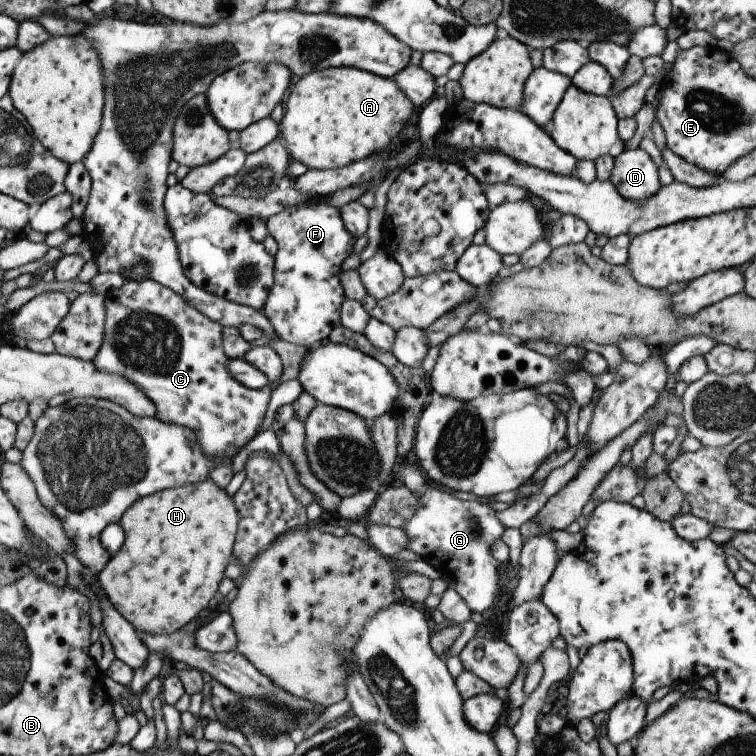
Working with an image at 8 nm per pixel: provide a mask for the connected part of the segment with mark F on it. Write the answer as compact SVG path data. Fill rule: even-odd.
M305 202L287 206L277 215L268 218L265 224L267 232L277 244L277 251L274 255L273 284L261 311L273 332L285 342L306 348L324 342L328 334L340 324L339 307L344 299L339 285L340 266L351 254L355 238L345 230L338 208L325 203Z

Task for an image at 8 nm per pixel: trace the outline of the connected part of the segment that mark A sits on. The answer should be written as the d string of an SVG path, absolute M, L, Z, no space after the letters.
M351 67L309 71L306 75L293 78L288 91L285 113L278 122L285 140L283 146L293 161L301 162L307 169L341 168L381 154L396 141L414 106L391 79Z

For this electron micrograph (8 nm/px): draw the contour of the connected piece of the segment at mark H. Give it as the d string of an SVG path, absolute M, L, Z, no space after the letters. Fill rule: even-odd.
M211 480L195 485L165 489L132 503L120 516L118 525L125 532L119 550L96 573L102 592L113 608L139 633L170 635L207 610L207 602L217 592L223 570L233 560L232 546L238 527L232 497Z

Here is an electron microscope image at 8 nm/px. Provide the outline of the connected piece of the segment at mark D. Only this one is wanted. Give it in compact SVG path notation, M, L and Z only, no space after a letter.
M641 148L623 150L615 158L608 181L630 201L642 201L660 187L655 158Z

